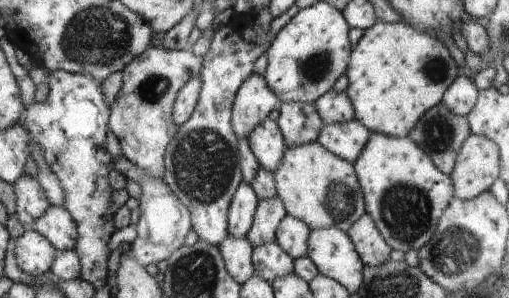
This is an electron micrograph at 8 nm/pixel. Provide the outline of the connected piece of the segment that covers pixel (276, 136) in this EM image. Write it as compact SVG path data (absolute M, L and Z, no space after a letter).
M267 118L263 124L253 128L248 143L263 170L274 173L279 168L287 146L275 121Z

